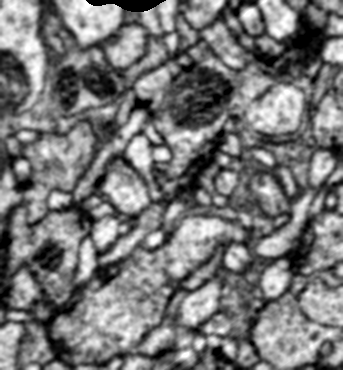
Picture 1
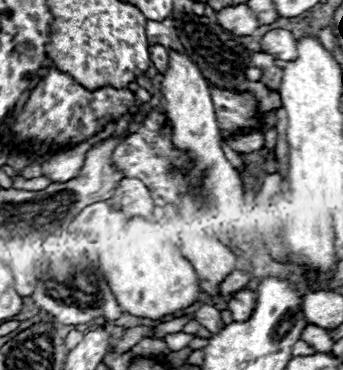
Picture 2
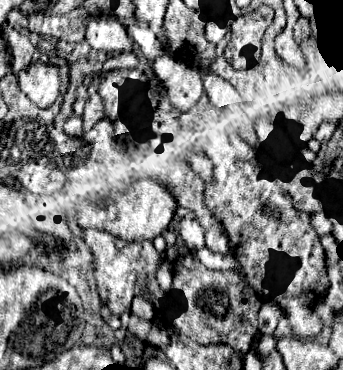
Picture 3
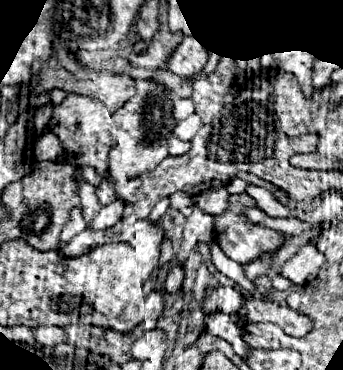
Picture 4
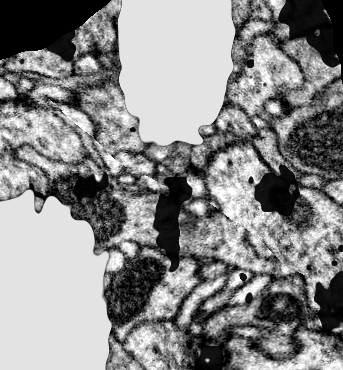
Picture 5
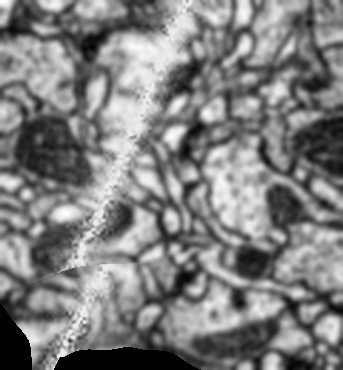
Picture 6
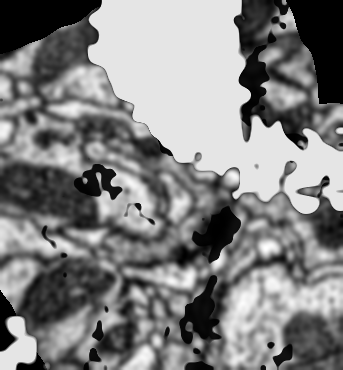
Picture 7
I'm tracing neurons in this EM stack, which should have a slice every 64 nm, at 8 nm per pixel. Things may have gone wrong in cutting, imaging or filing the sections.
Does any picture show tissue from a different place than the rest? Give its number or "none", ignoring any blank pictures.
2

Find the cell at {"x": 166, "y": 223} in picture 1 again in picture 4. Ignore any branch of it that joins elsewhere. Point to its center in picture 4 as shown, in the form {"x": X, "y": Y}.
{"x": 178, "y": 201}

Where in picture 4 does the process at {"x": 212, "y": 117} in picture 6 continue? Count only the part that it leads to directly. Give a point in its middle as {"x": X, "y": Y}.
{"x": 174, "y": 280}

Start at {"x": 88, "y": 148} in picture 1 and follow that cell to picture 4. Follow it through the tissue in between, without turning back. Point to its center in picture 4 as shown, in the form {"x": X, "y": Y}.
{"x": 90, "y": 129}

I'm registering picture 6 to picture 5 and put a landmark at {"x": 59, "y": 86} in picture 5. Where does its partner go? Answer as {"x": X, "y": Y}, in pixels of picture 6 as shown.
{"x": 102, "y": 37}

